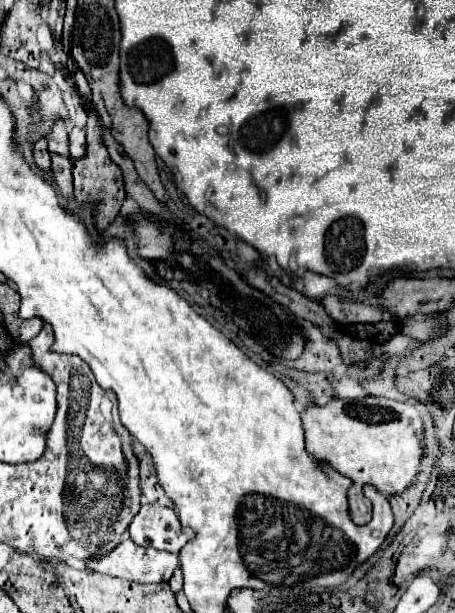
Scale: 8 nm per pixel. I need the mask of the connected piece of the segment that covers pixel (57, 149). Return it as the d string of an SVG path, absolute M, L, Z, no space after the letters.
M61 120L49 132L49 152L69 156L69 134L67 134L67 126Z

